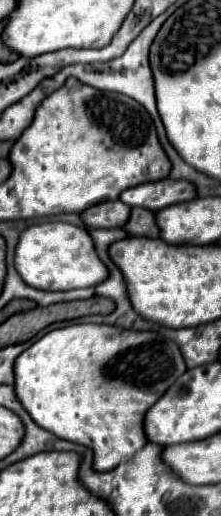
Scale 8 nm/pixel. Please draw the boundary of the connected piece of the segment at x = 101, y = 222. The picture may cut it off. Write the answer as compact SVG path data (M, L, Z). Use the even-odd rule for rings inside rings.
M114 200L90 206L80 214L80 220L86 228L120 228L122 224L126 224L128 216L130 208L120 200Z

